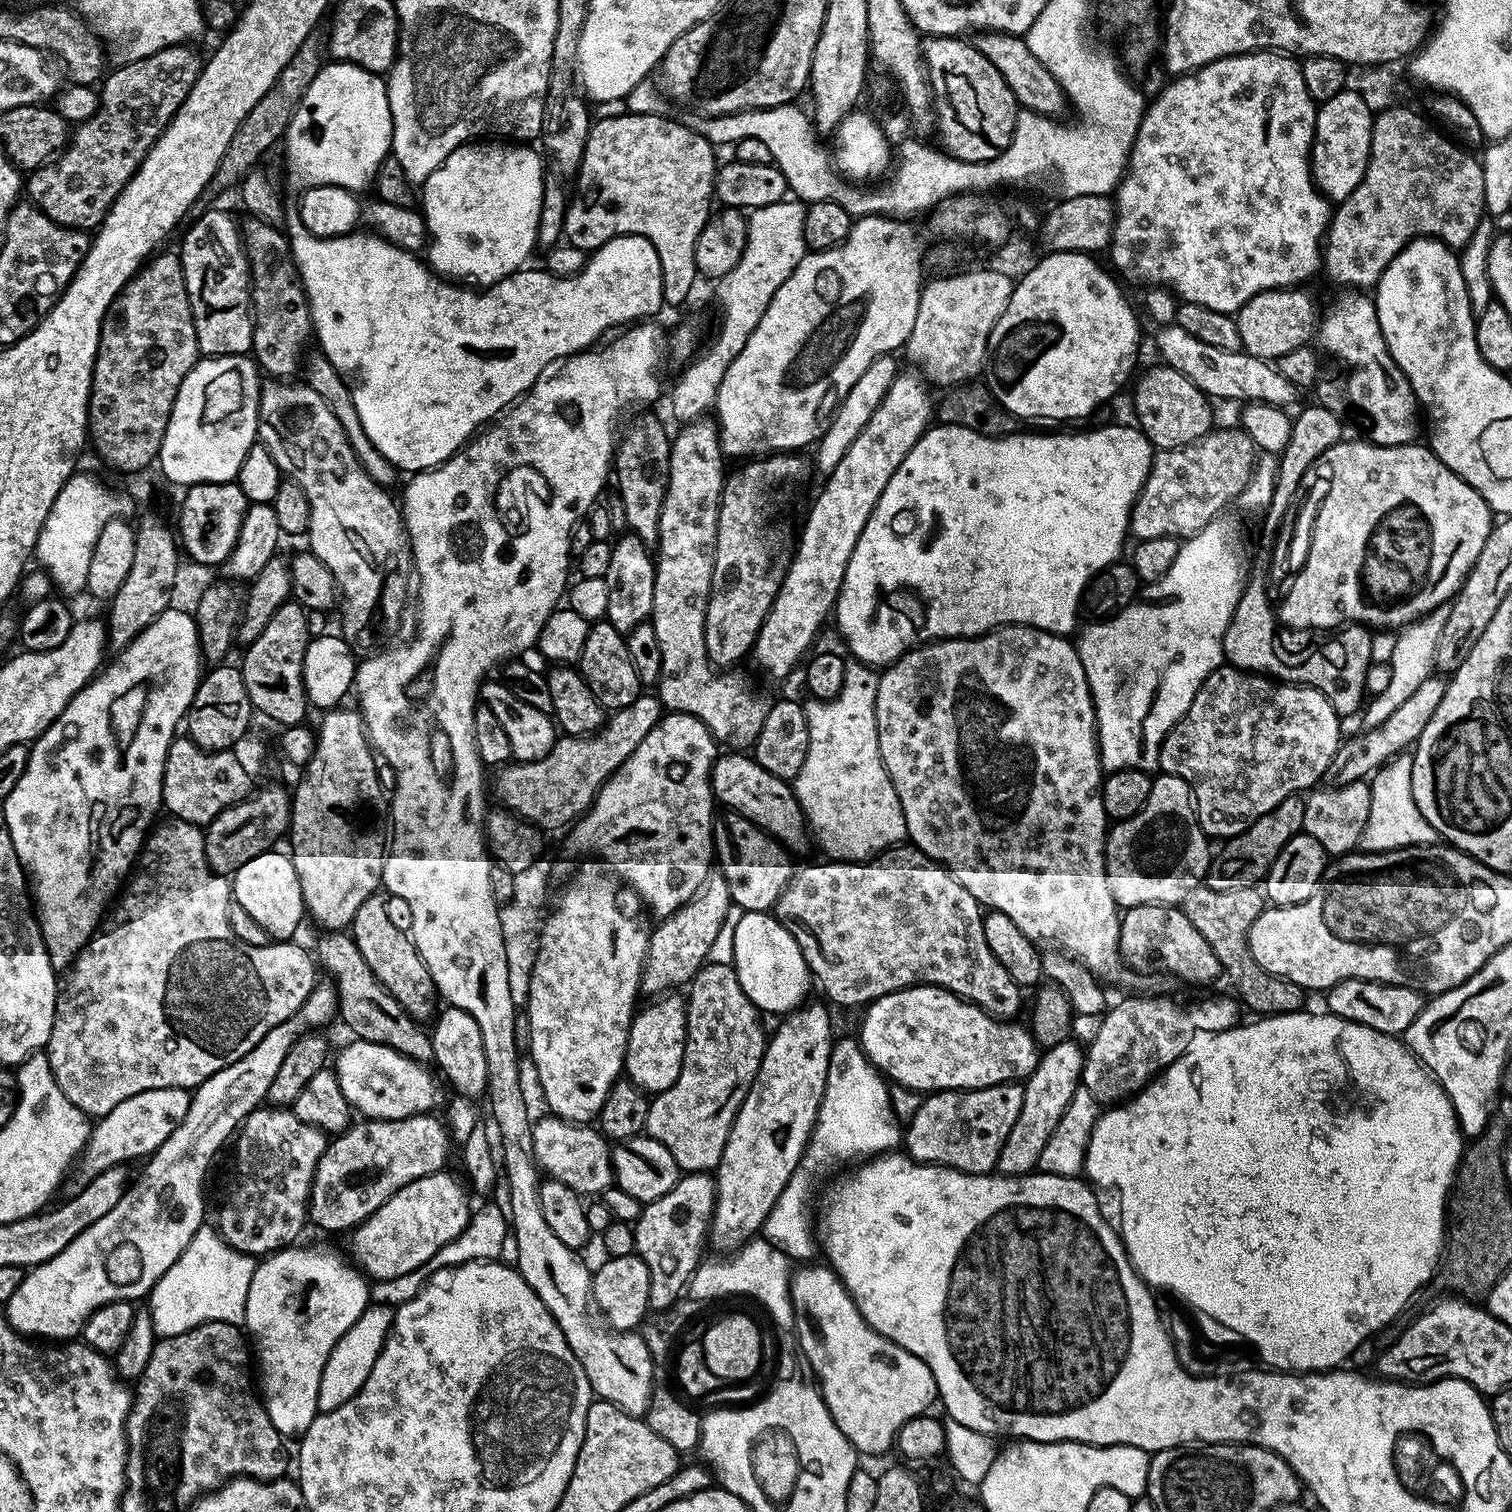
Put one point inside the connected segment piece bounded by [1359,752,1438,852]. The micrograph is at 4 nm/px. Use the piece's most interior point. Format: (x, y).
(1395, 822)

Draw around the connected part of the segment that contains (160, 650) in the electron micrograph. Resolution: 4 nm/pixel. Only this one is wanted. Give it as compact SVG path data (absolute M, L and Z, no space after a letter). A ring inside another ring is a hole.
M170 606L165 612L158 614L158 618L154 618L154 622L150 622L150 626L146 626L146 630L142 630L142 634L138 634L138 638L134 638L134 642L130 642L122 649L117 655L120 657L109 668L107 665L103 671L93 676L82 691L74 694L74 698L70 698L66 710L62 710L62 714L58 714L56 721L37 740L31 741L26 770L22 774L22 778L18 778L18 786L14 786L14 790L10 790L10 794L3 797L2 800L2 804L4 804L2 818L8 827L10 842L14 842L14 850L18 854L20 864L24 867L27 879L30 881L30 892L34 897L34 912L40 922L40 933L44 939L46 950L50 954L52 967L57 970L67 969L85 944L92 939L109 907L108 899L112 895L114 895L113 897L117 895L118 889L125 883L129 873L133 871L136 857L139 856L140 849L143 848L144 841L157 819L157 817L155 818L156 811L161 811L162 808L162 774L164 773L168 747L171 746L177 735L176 727L179 724L181 727L182 721L187 717L188 708L192 704L196 688L202 679L202 667L200 668L202 657L195 615L191 611L183 612L182 609L176 607Z

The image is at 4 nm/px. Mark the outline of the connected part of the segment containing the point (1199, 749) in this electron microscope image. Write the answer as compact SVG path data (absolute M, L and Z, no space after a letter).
M1221 666L1212 671L1202 682L1198 694L1194 694L1194 702L1190 702L1190 710L1186 710L1183 718L1166 734L1160 747L1158 768L1163 775L1177 776L1188 783L1188 788L1192 792L1192 799L1196 805L1196 817L1205 836L1231 838L1245 832L1254 821L1262 818L1262 814L1274 810L1274 806L1278 806L1288 796L1307 793L1323 781L1320 779L1325 779L1328 776L1328 768L1342 743L1340 724L1342 724L1342 717L1336 713L1334 706L1330 706L1328 699L1317 688L1309 688L1303 684L1289 684L1253 671L1244 672L1240 668Z

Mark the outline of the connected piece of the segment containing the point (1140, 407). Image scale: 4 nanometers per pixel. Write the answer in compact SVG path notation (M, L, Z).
M1157 363L1157 368L1148 368L1140 376L1136 389L1132 392L1132 408L1136 411L1135 423L1145 432L1153 449L1167 450L1181 448L1201 440L1213 431L1213 401L1186 374L1174 370L1166 363Z

